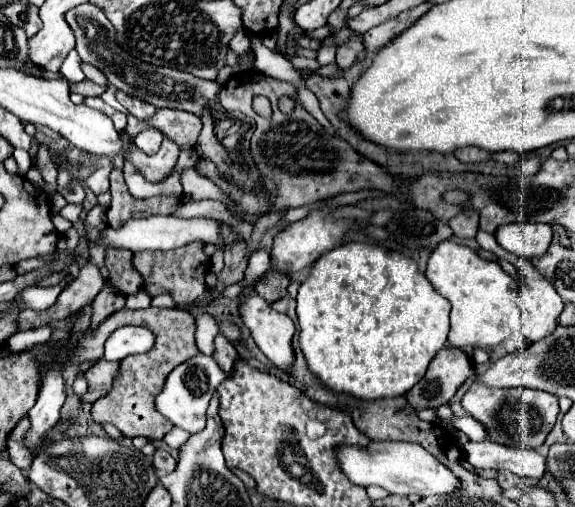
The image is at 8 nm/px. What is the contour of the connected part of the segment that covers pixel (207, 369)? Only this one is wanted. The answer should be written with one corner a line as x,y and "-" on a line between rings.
196,355
184,363
180,363
168,377
166,383
162,387
162,391
158,393
158,397
154,399
156,409
168,417
176,427
188,431
188,433
198,433
206,427
206,407
208,401
212,397
212,393
216,391
216,387
226,379
228,375
218,367
218,363
212,357
206,355

